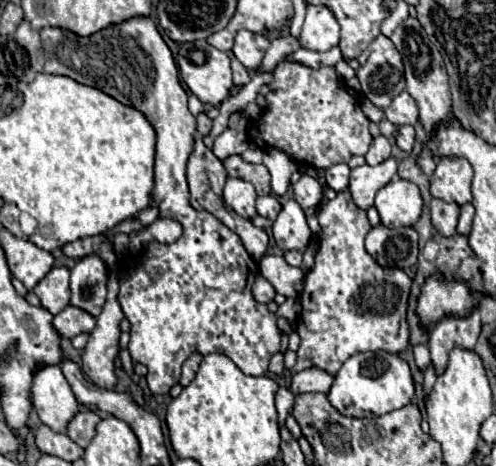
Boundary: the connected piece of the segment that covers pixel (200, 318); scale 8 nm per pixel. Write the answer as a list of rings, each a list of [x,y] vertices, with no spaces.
[[[131,17],[89,37],[77,37],[75,33],[61,27],[45,27],[41,29],[41,41],[45,51],[45,73],[71,77],[77,83],[101,89],[117,101],[139,109],[151,121],[157,133],[153,203],[159,207],[159,217],[171,217],[181,223],[183,235],[171,245],[147,245],[139,255],[139,269],[129,269],[123,275],[119,289],[119,303],[131,323],[129,353],[133,361],[147,365],[149,389],[153,393],[169,393],[169,389],[179,381],[183,361],[193,353],[225,353],[245,375],[265,375],[269,359],[279,351],[281,331],[277,327],[277,315],[271,313],[267,305],[253,299],[251,287],[259,275],[259,269],[255,259],[245,251],[237,233],[217,221],[211,213],[195,211],[189,203],[185,167],[197,135],[195,117],[187,109],[187,91],[181,87],[179,69],[167,43],[157,31],[155,21],[151,17]]]

